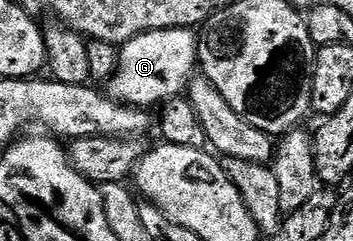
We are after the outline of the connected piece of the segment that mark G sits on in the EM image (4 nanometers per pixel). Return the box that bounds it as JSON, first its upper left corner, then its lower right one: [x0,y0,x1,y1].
[109,27,199,108]

